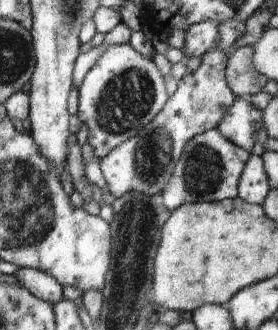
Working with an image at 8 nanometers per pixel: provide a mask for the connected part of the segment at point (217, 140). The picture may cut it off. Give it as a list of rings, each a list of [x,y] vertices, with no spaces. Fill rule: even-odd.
[[[218,128],[209,130],[198,136],[193,136],[192,140],[189,140],[187,147],[184,149],[184,155],[181,156],[179,162],[177,162],[177,168],[173,170],[173,176],[165,182],[167,185],[162,192],[163,204],[169,212],[177,210],[181,207],[181,204],[189,202],[212,202],[221,201],[224,199],[233,199],[238,197],[238,183],[249,159],[249,154],[243,149],[233,144],[231,140],[228,140]]]

